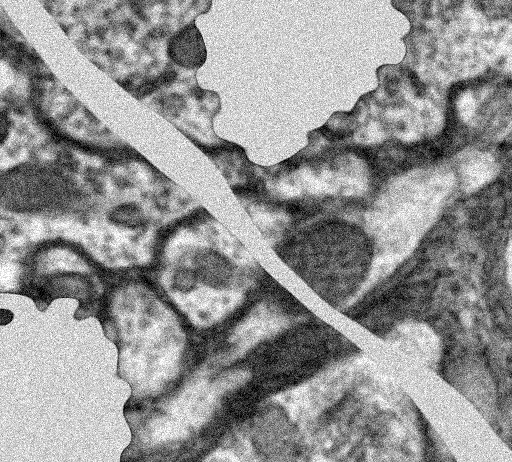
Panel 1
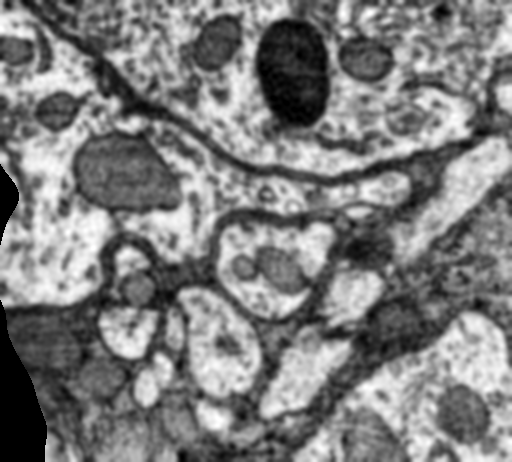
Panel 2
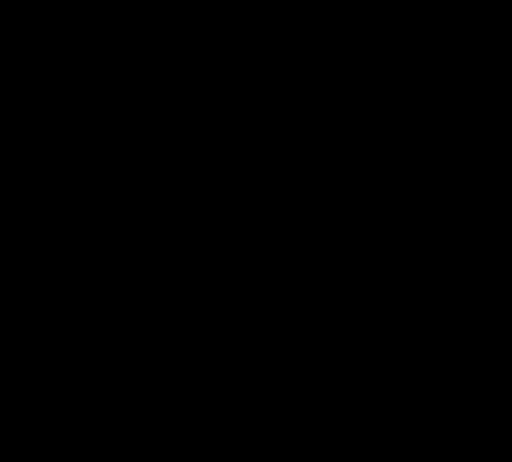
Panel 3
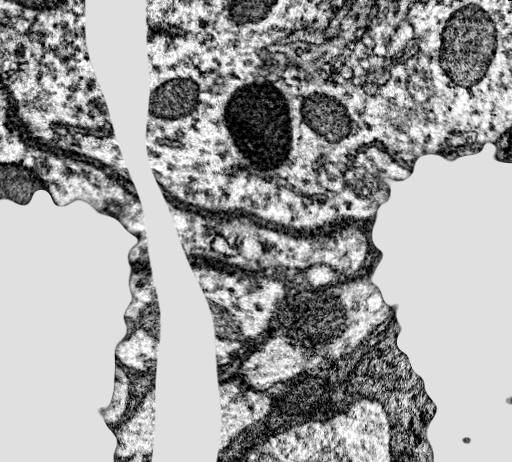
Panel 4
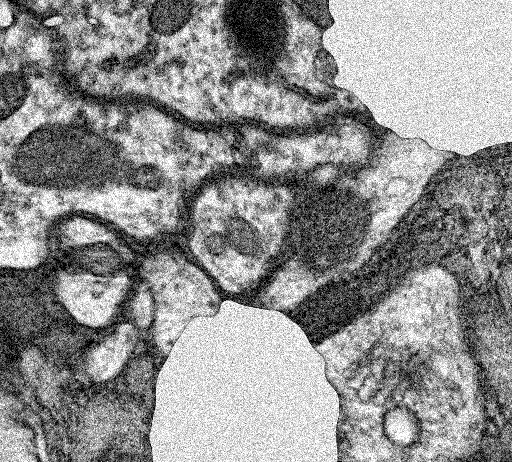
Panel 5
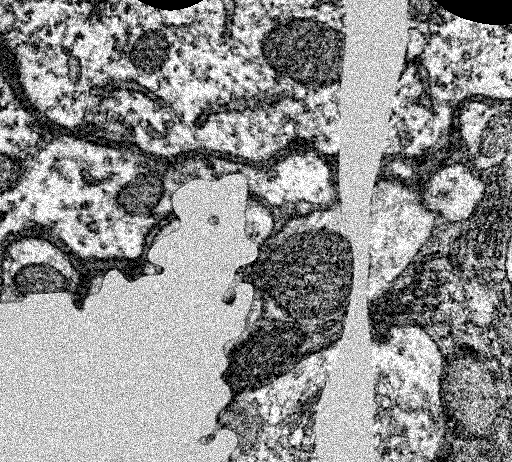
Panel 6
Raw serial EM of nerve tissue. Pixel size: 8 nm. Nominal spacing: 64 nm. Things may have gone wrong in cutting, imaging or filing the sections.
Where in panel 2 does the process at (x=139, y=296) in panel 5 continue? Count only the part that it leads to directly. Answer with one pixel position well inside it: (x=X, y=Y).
(x=174, y=333)

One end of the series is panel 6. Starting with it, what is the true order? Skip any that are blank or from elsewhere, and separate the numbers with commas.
6, 1, 5, 4, 2

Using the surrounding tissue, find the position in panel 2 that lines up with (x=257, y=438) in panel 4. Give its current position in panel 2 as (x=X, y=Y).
(x=336, y=391)

